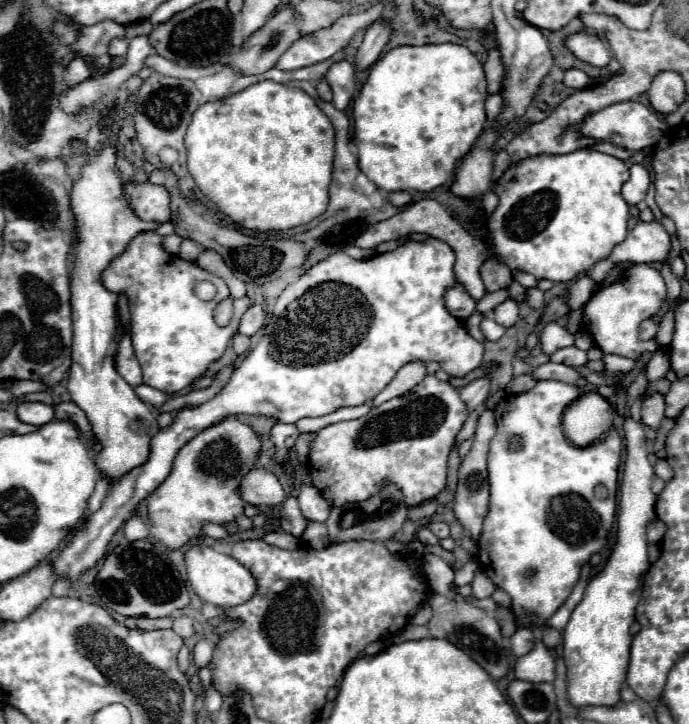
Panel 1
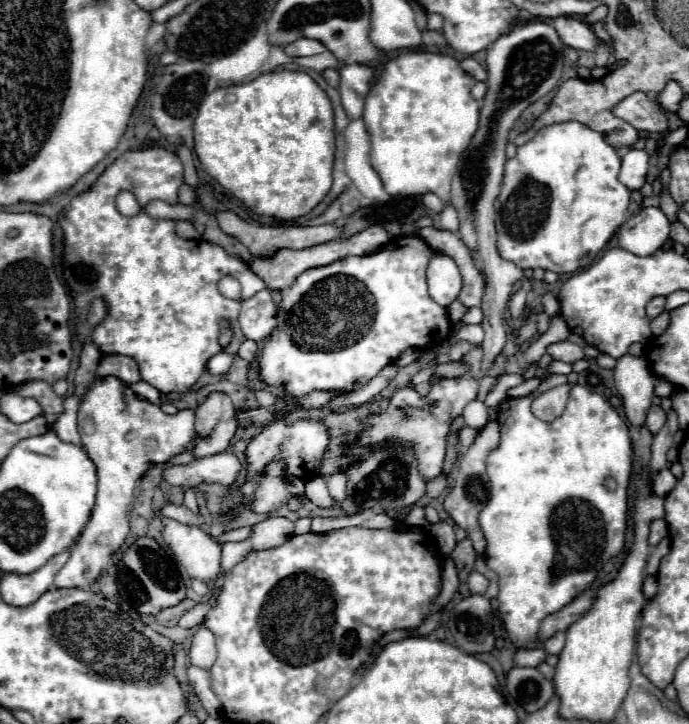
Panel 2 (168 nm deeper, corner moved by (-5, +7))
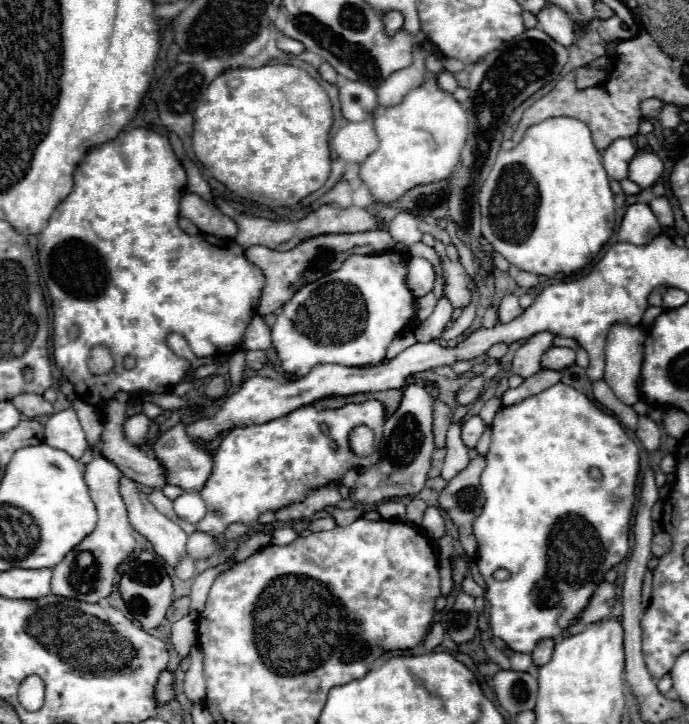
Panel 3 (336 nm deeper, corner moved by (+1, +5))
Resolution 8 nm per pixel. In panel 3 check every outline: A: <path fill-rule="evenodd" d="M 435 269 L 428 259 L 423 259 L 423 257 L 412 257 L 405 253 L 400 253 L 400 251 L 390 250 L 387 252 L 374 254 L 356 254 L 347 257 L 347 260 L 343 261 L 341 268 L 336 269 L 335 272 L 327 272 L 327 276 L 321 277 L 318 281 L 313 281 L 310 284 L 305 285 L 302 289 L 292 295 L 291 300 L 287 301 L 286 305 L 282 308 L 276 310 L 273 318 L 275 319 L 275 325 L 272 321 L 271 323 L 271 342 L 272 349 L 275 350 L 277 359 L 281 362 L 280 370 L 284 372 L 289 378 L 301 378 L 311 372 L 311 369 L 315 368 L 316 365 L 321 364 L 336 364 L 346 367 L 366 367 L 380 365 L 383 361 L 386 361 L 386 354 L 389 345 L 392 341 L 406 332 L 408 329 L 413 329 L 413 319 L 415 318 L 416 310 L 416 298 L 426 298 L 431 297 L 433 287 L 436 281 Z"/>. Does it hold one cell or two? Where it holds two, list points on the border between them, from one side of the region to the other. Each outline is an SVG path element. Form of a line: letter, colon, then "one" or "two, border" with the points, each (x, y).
A: two, border (409, 257), (407, 261), (406, 284), (415, 298)

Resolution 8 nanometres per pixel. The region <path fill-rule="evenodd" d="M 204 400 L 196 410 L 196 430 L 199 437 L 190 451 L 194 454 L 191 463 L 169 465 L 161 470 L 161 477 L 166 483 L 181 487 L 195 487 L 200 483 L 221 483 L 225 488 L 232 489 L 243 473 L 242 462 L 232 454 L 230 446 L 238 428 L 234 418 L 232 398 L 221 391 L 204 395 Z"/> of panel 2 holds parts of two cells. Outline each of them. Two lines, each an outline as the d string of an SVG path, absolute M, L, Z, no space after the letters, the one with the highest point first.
M214 391L203 398L196 410L199 437L190 449L197 459L230 451L238 428L234 418L235 405L227 393Z
M231 451L194 458L191 463L169 465L161 470L166 483L181 487L195 487L200 483L221 483L232 489L243 473L242 462Z

